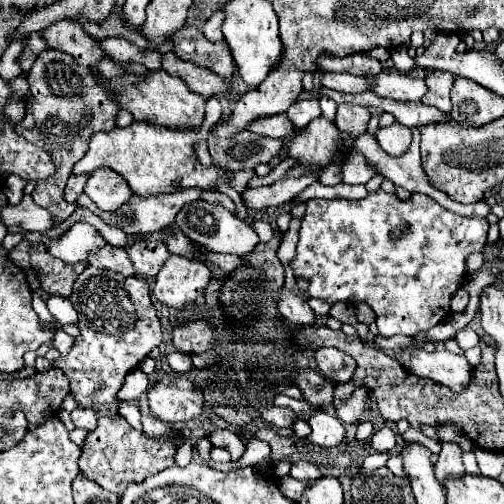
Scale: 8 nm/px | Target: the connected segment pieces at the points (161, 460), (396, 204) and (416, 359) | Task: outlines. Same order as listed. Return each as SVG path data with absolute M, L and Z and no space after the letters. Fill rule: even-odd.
M120 415L102 417L98 421L96 431L90 431L82 445L82 457L78 461L80 471L88 475L92 481L100 483L104 489L122 495L130 483L142 483L148 475L160 473L176 463L176 443L152 441L144 437L144 433L136 431L128 425L128 421Z
M382 189L360 201L344 197L310 199L300 227L298 255L290 267L296 277L308 277L310 297L318 297L330 305L336 301L368 303L376 313L378 335L418 335L438 325L450 313L450 299L466 279L466 259L470 253L484 249L488 227L484 217L460 217L422 193L414 193L408 201L400 201Z
M408 349L396 357L408 371L446 385L452 391L464 391L472 381L472 365L464 355L450 351L426 353L424 349Z

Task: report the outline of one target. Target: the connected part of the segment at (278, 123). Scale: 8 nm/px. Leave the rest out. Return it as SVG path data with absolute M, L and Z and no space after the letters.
M286 113L256 119L256 123L250 123L248 131L258 133L258 135L266 135L266 137L276 137L276 139L282 139L282 137L288 137L288 135L294 137L294 135L300 133L298 129L294 129L294 125L286 117Z

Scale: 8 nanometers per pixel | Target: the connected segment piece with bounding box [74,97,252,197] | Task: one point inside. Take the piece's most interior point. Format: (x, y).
(154, 160)

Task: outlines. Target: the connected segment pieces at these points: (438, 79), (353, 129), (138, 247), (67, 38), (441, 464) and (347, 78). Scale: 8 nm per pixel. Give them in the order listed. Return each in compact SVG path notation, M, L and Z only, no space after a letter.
M432 71L426 75L424 83L428 85L426 95L422 97L422 103L438 107L444 113L452 111L452 103L450 103L450 89L454 83L454 75L446 73L446 71Z
M342 103L338 105L338 113L336 113L336 127L340 131L348 131L352 137L360 137L370 121L370 111L360 107L360 105L350 105L350 103Z
M144 241L144 243L136 243L130 249L126 249L138 275L144 279L156 277L160 267L168 261L168 251L164 251L164 243L160 241Z
M68 19L44 27L40 35L50 49L58 49L72 55L84 67L96 67L106 55L98 47L98 41L82 31L80 23L72 23Z
M442 443L442 451L436 463L436 479L442 483L446 475L460 475L464 473L462 465L462 449L456 443Z
M326 71L320 77L320 83L324 87L330 87L330 89L336 89L336 91L342 91L342 93L366 91L368 81L370 81L368 77L356 77L356 75L350 75L350 73L332 73L332 71Z

